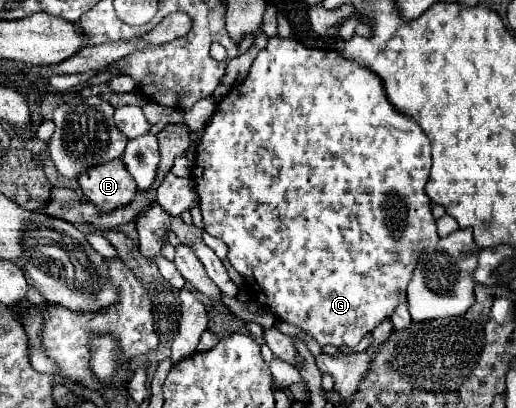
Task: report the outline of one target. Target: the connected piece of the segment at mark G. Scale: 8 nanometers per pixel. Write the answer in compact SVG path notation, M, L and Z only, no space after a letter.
M279 36L269 38L269 44L257 54L251 64L249 76L243 84L233 86L231 92L217 104L213 118L209 120L201 142L197 146L197 162L191 172L199 194L199 208L203 214L205 232L223 240L229 248L227 260L245 278L247 290L253 298L261 300L279 320L299 326L311 334L319 346L347 346L353 348L367 332L387 320L393 308L405 302L405 290L411 274L417 266L423 248L433 246L437 236L435 218L431 214L431 200L425 194L425 182L431 170L431 142L423 134L417 122L397 112L385 96L379 76L371 70L343 58L335 50L315 50L303 46L299 40L283 40Z

